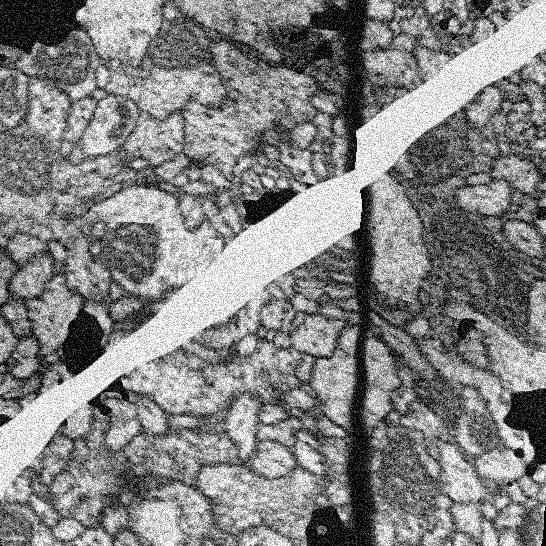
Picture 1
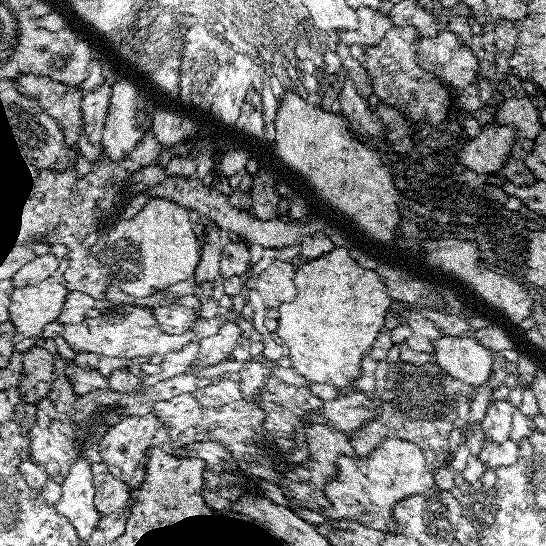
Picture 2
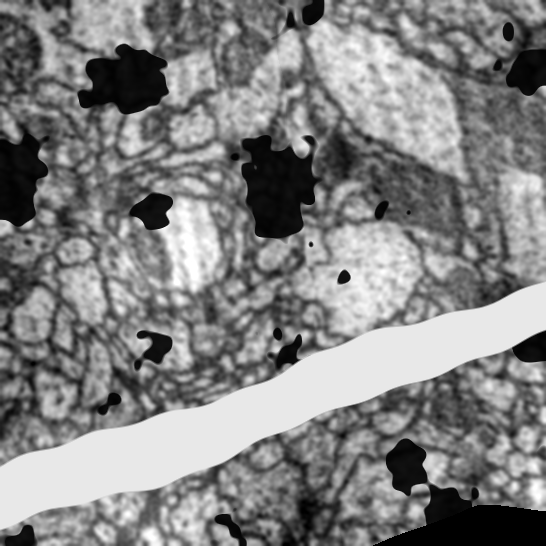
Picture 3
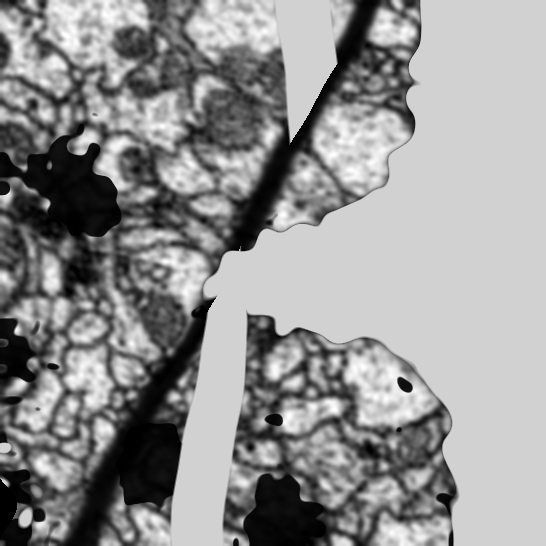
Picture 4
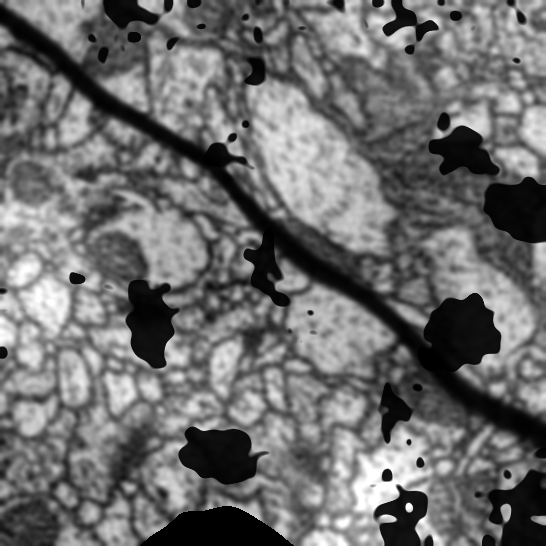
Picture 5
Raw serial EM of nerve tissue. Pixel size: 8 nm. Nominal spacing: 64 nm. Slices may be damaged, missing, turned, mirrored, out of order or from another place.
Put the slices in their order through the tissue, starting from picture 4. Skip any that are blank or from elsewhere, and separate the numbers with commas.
4, 3, 2, 5, 1

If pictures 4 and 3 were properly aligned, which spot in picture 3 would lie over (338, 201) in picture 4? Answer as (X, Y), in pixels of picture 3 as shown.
(339, 128)

